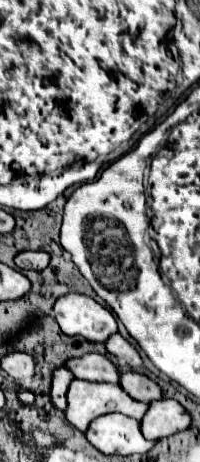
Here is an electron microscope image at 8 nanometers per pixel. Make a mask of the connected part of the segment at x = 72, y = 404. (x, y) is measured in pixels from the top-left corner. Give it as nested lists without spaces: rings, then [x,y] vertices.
[[[73,379],[67,391],[65,417],[75,429],[87,431],[89,423],[101,415],[123,413],[127,417],[141,419],[147,407],[147,403],[131,399],[119,385]]]

